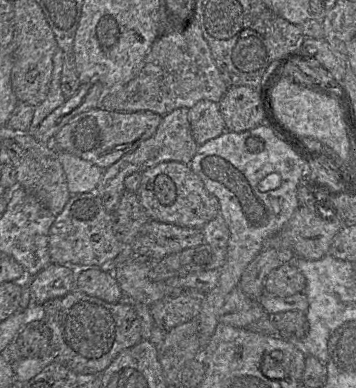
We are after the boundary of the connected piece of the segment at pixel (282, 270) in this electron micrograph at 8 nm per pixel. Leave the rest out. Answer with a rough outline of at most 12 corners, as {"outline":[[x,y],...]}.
{"outline":[[293,262],[272,270],[266,294],[303,293],[306,279]]}

